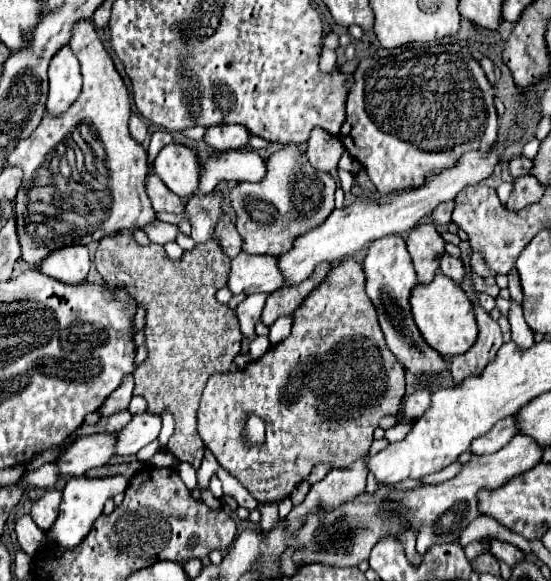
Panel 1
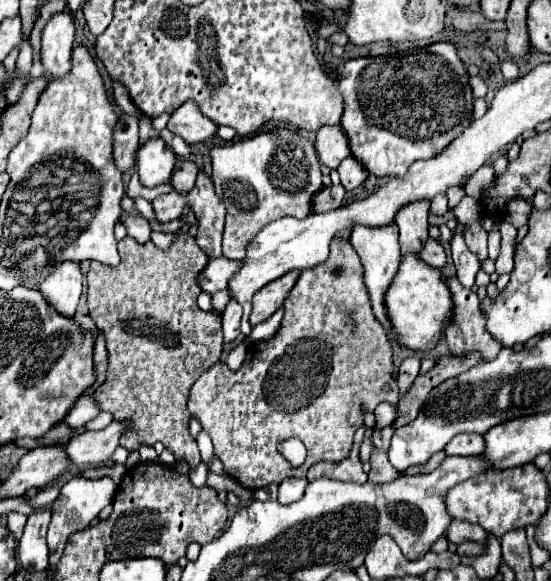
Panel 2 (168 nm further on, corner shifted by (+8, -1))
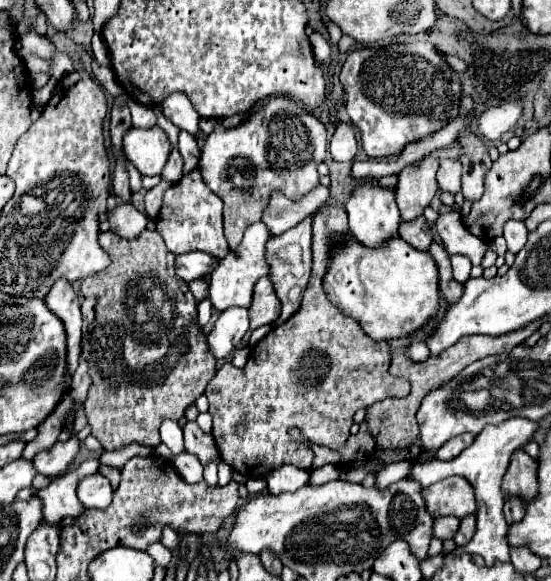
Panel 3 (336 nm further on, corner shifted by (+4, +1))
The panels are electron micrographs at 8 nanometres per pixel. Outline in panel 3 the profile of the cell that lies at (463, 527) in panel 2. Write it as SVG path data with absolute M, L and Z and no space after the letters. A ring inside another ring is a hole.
M437 517L435 527L433 527L433 535L445 541L445 539L453 539L457 529L459 529L457 517Z

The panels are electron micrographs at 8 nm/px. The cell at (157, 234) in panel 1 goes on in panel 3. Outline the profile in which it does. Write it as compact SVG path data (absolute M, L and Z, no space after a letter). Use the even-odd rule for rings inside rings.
M121 203L121 205L117 205L117 209L111 213L109 223L111 223L111 229L113 229L119 237L135 239L135 237L139 237L139 235L145 231L149 219L145 217L145 213L141 213L139 209L135 209L131 203Z

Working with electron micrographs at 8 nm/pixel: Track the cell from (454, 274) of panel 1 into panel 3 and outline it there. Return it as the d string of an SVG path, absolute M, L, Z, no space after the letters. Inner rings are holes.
M415 219L413 223L401 223L401 231L399 231L399 237L403 241L407 241L409 245L413 245L415 249L419 251L429 251L431 243L433 243L433 233L431 233L431 227L429 223L423 219Z

